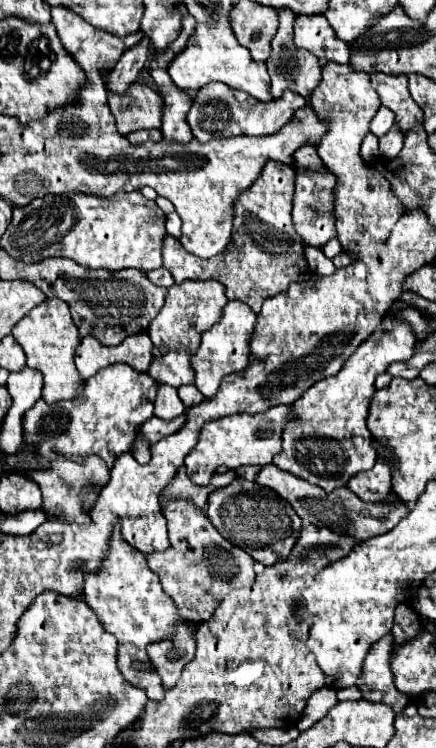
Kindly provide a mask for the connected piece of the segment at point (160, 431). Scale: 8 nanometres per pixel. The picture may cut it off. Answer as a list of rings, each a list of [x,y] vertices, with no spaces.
[[[185,414],[181,418],[175,418],[175,420],[169,420],[169,422],[161,420],[161,418],[151,418],[149,422],[139,426],[139,430],[135,434],[135,440],[145,440],[149,444],[155,444],[161,438],[177,432],[181,428],[181,422],[185,422]]]

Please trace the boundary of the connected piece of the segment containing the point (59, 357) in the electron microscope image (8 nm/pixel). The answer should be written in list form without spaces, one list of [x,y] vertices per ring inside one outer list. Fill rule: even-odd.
[[[47,298],[39,306],[35,306],[25,318],[21,318],[13,328],[15,340],[23,346],[27,364],[31,368],[37,368],[43,372],[45,386],[43,386],[43,398],[45,402],[53,404],[59,400],[69,400],[77,390],[81,390],[81,378],[73,364],[75,348],[79,346],[79,332],[71,320],[69,306],[59,298]]]

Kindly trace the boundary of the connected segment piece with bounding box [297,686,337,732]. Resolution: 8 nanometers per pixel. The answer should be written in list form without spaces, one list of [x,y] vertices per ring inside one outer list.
[[[323,686],[323,688],[319,688],[317,692],[313,692],[311,698],[307,700],[307,706],[305,706],[303,714],[301,714],[301,720],[297,722],[297,730],[303,732],[305,726],[311,728],[315,722],[319,722],[319,720],[327,714],[327,710],[329,710],[335,702],[337,702],[337,694],[335,694],[335,690],[329,688],[329,686]]]

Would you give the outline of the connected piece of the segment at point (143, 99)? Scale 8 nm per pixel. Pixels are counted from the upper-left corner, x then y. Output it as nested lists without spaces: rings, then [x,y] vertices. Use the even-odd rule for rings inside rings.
[[[133,82],[125,94],[109,92],[107,96],[121,136],[143,128],[161,128],[163,98],[147,84]]]

